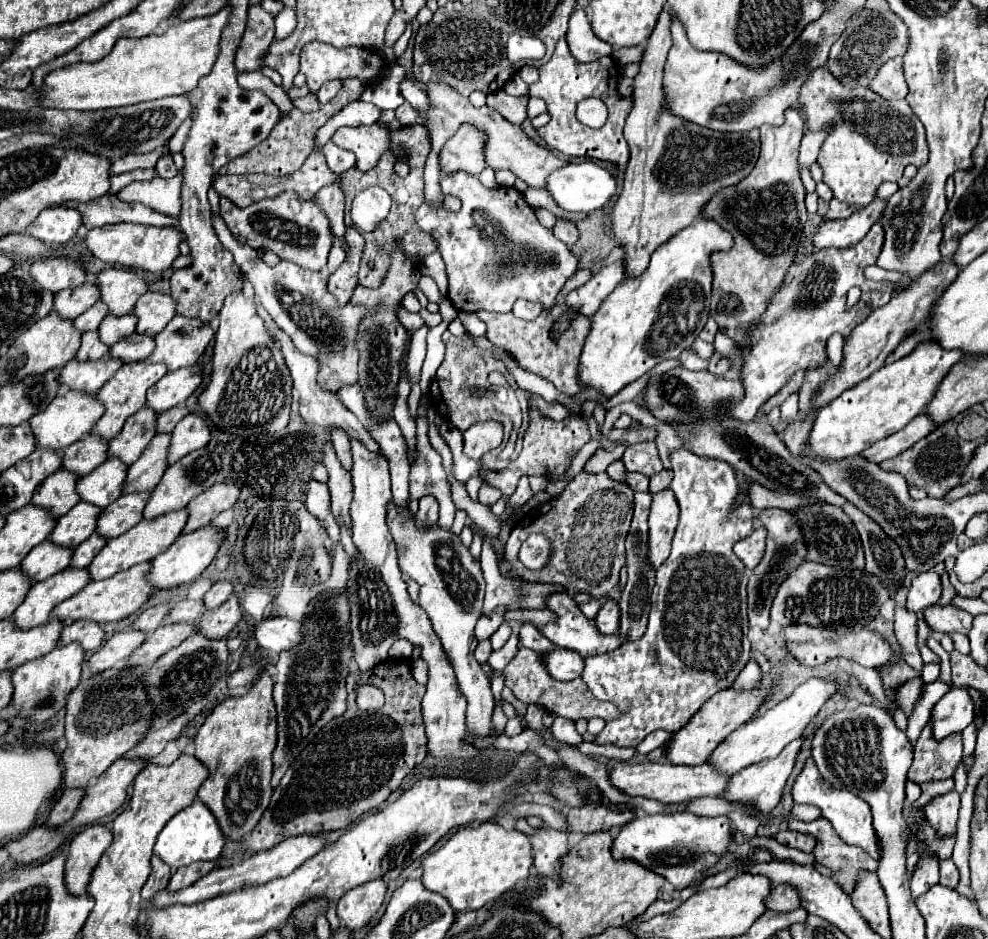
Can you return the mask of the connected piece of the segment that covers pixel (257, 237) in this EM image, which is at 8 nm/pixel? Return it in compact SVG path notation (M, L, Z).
M283 193L277 199L265 199L239 209L227 197L221 197L221 217L227 221L239 243L253 249L269 249L281 259L297 263L309 271L321 271L327 265L331 237L327 237L327 219L313 201L299 201L295 193Z

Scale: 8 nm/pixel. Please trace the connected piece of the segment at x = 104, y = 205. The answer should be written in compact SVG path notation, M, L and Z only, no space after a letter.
M115 195L99 197L87 205L69 205L69 207L75 207L83 213L83 225L87 229L103 227L109 223L139 223L139 225L169 225L169 227L171 225L175 227L179 223L169 215L157 213L139 203L135 205L125 203Z

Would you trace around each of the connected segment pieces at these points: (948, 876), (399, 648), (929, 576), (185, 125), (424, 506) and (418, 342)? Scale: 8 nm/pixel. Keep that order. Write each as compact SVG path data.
M947 859L947 861L939 861L939 865L941 865L941 879L939 879L939 883L945 885L945 887L955 889L959 885L959 871L957 871L955 863Z
M397 639L391 649L389 649L389 657L395 657L395 659L409 659L411 657L411 651L413 651L413 643L407 641L407 639Z
M925 571L913 577L907 597L909 611L923 611L929 605L935 605L941 599L941 579L935 571Z
M189 117L189 119L183 121L175 135L169 140L169 153L171 155L182 151L187 135L189 135L189 129L191 129L191 119L193 117Z
M425 495L419 499L419 511L417 511L415 519L421 527L429 527L429 525L437 523L437 517L439 517L437 513L439 513L439 503L433 495Z
M424 326L416 331L411 339L410 351L407 360L407 375L412 386L417 384L420 380L421 368L426 356L426 337L430 328Z

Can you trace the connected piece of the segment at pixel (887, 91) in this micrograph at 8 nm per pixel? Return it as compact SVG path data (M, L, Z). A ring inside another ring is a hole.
M903 57L889 59L875 79L871 81L869 89L873 89L883 99L905 99L907 95L907 83L903 77Z

